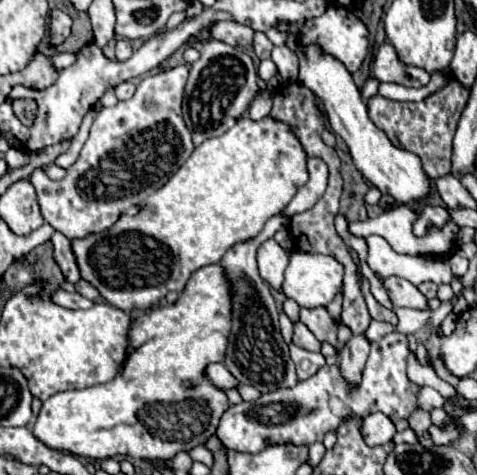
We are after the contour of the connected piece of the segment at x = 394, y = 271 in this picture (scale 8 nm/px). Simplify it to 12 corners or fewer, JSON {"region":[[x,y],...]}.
{"region":[[367,236],[367,262],[381,280],[451,282],[447,258],[397,254]]}

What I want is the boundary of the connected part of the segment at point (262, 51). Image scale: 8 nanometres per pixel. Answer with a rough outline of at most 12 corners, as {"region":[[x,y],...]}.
{"region":[[263,34],[254,36],[253,48],[255,54],[263,60],[271,56],[273,44]]}

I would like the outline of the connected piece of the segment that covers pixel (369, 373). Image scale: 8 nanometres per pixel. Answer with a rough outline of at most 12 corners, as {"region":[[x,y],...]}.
{"region":[[407,336],[371,342],[357,386],[325,364],[231,406],[229,450],[311,446],[345,420],[417,408]]}

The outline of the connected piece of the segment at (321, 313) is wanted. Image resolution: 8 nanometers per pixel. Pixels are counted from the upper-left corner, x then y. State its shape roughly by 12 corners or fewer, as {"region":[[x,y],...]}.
{"region":[[301,308],[319,342],[337,344],[337,322],[325,308]]}

